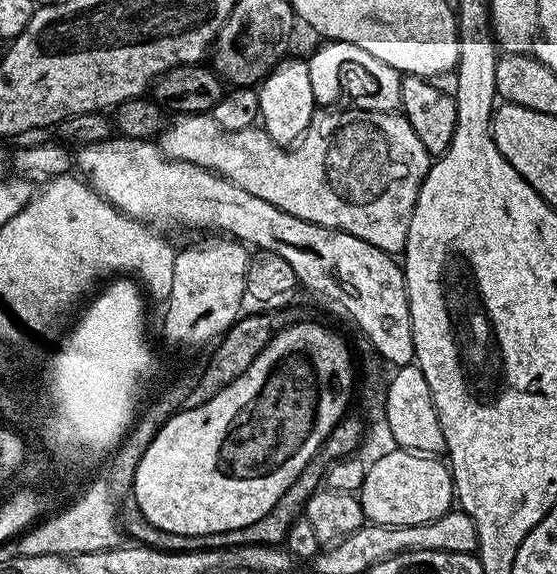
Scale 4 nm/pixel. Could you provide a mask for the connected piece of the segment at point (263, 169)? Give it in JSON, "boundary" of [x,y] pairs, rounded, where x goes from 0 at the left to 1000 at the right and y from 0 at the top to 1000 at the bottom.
{"boundary":[[[664,188],[609,190],[567,190],[566,200],[558,204],[558,220],[535,249],[521,258],[501,254],[463,218],[445,226],[400,226],[377,195],[309,204],[309,213],[305,207],[285,228],[282,249],[298,275],[382,296],[425,321],[425,328],[440,328],[440,334],[469,348],[483,348],[490,362],[519,369],[519,376],[576,390],[592,401],[616,401],[684,432],[693,443],[715,444],[731,423],[734,383],[777,275],[722,197],[695,197]]]}

